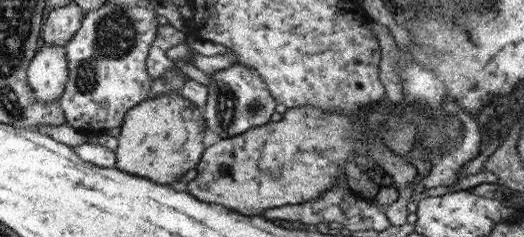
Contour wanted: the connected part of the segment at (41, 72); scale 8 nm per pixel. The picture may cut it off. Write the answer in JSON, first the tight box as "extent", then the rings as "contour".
{"extent":[27,44,70,103],"contour":[[[46,44],[40,48],[40,54],[28,68],[27,77],[41,103],[60,98],[70,78],[64,45]]]}

